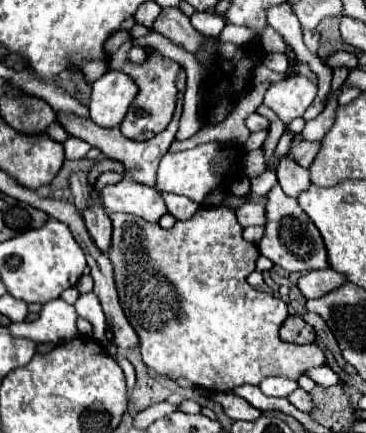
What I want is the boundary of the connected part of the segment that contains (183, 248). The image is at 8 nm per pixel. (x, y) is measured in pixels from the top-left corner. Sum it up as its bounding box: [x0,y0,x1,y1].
[106,207,326,393]

